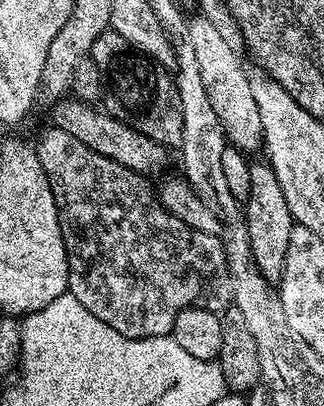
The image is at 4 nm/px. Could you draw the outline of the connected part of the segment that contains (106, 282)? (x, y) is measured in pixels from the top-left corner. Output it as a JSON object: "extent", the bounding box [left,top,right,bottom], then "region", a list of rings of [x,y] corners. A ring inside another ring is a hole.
{"extent":[35,126,232,340],"region":[[[48,126],[48,129],[41,134],[40,144],[37,143],[35,149],[36,156],[42,162],[42,170],[50,182],[50,190],[54,194],[54,202],[60,215],[62,238],[68,251],[68,292],[74,298],[78,298],[78,302],[82,302],[82,306],[86,306],[86,310],[90,310],[90,314],[102,318],[102,322],[106,322],[106,326],[118,330],[118,334],[137,340],[138,338],[169,335],[174,326],[174,318],[187,308],[201,308],[220,314],[232,304],[232,279],[228,273],[223,239],[219,235],[196,232],[190,226],[186,226],[186,222],[182,222],[177,216],[172,215],[154,195],[153,189],[152,192],[148,189],[148,180],[143,175],[132,172],[118,162],[107,160],[102,154],[90,150],[90,146],[82,146],[82,142],[78,142],[78,138],[74,138],[71,134],[66,134],[66,130],[55,126]]]}

